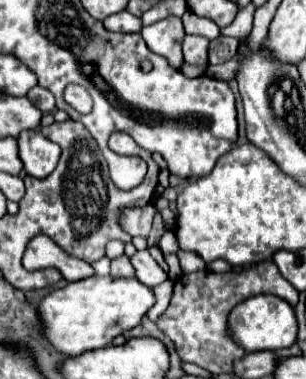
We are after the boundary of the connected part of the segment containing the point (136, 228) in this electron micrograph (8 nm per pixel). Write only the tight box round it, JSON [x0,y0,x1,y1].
[121,204,157,238]

